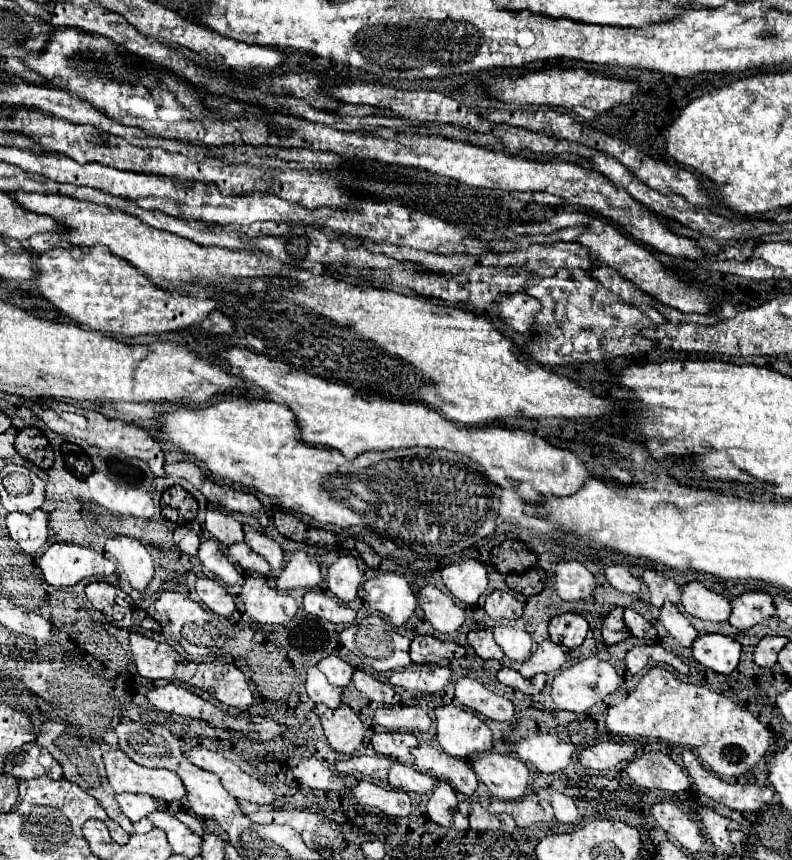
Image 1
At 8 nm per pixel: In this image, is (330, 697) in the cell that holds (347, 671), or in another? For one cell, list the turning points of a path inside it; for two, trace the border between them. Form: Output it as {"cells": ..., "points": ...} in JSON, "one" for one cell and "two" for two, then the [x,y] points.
{"cells":"two","points":[[327,680],[333,686],[341,688]]}

